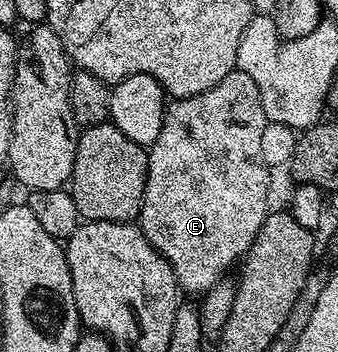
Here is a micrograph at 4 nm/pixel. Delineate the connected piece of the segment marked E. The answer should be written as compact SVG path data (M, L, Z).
M239 69L222 77L222 81L218 81L218 85L206 89L206 93L198 93L185 99L173 98L167 104L162 121L162 133L158 133L158 141L154 141L151 147L147 148L148 176L146 177L144 200L140 206L138 226L144 232L144 236L154 245L156 252L168 260L168 264L174 269L176 282L180 284L181 292L188 294L189 291L190 294L199 296L201 293L209 291L215 283L221 282L227 276L224 274L232 266L235 268L243 260L244 256L248 254L254 237L258 237L258 229L262 229L262 225L270 213L268 167L264 164L264 130L269 130L269 127L268 118L262 107L262 97L258 91L258 85L254 83L254 77L250 77L250 73Z

